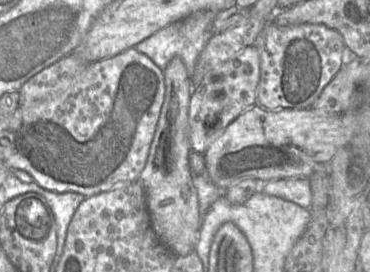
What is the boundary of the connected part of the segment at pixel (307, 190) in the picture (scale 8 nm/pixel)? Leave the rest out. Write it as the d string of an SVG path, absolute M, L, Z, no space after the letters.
M291 178L266 182L262 186L268 196L294 204L307 211L311 210L313 194L309 179Z

